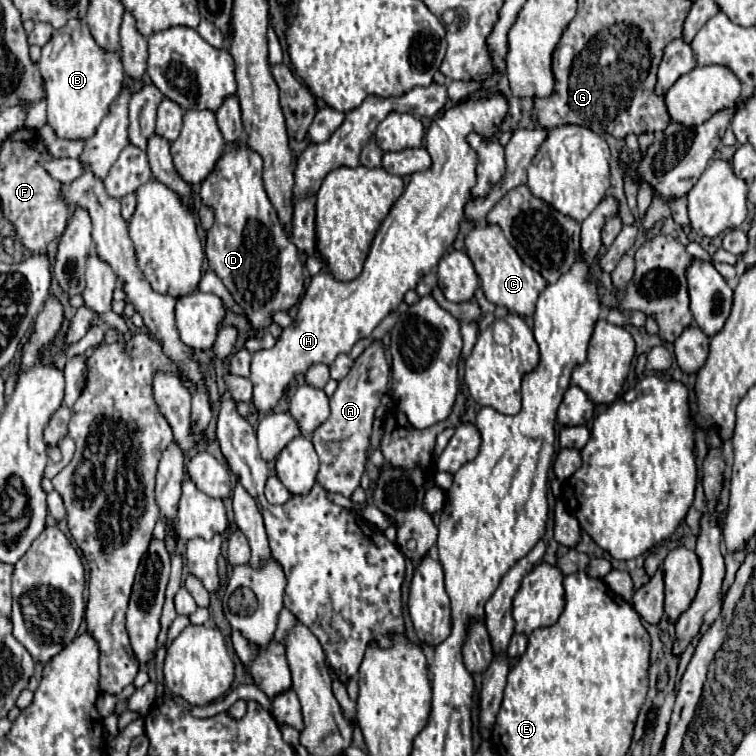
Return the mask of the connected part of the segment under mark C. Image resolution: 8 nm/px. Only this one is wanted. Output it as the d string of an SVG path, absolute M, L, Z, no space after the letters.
M476 225L466 235L466 253L474 263L474 269L480 277L484 295L494 305L504 305L508 311L518 313L520 317L534 313L534 303L540 291L546 287L544 277L530 269L516 253L516 249L506 241L502 229L498 225Z

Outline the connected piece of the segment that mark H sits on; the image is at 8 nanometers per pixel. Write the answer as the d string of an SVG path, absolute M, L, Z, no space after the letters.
M490 91L486 97L470 97L458 105L452 105L450 109L442 111L438 117L432 119L426 139L424 139L426 151L432 157L432 165L426 171L418 171L410 177L410 183L406 185L404 193L392 205L388 217L382 221L360 277L356 277L352 281L338 281L328 269L326 271L322 269L318 275L312 277L310 285L298 305L298 315L296 315L294 323L282 331L276 347L268 349L268 351L260 351L260 353L286 353L286 361L282 361L280 357L272 357L272 355L258 355L258 351L252 357L250 381L254 383L254 403L260 411L274 409L276 403L280 401L286 385L292 381L292 377L298 373L304 373L312 363L330 365L340 353L350 353L352 345L358 339L368 337L374 331L374 327L400 305L406 291L414 289L416 283L426 273L430 273L438 267L438 261L442 259L442 255L446 251L450 251L450 247L454 243L458 225L464 217L464 205L470 199L472 187L476 185L478 153L468 145L468 135L478 133L484 139L494 139L500 133L500 125L506 119L506 115L508 115L506 95L500 91Z

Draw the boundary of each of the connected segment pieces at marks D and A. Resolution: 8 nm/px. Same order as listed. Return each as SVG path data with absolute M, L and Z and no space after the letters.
M230 147L230 149L226 149L224 155L218 159L214 171L204 179L200 197L202 197L202 203L204 203L204 205L212 205L214 215L216 215L212 229L206 233L206 257L208 257L210 269L222 279L222 283L226 285L226 289L230 291L230 295L234 297L234 301L236 301L236 303L240 305L240 309L244 311L244 315L246 315L246 319L250 321L250 325L252 325L256 331L264 331L266 327L272 325L272 315L274 315L276 311L290 311L290 309L300 301L300 295L304 293L304 265L302 265L302 261L300 261L300 257L298 257L296 245L294 245L294 243L290 241L290 237L286 235L286 229L284 229L284 225L280 223L280 219L278 219L278 215L276 215L276 209L274 209L274 205L270 203L270 199L268 199L268 195L266 195L266 189L264 189L264 183L262 183L262 159L260 159L260 155L254 153L254 151L248 149L248 147Z
M374 341L352 365L350 373L338 383L336 393L330 397L330 417L312 433L314 449L320 457L320 471L316 481L344 497L350 497L360 485L360 477L366 469L366 449L370 447L370 433L374 411L380 405L384 391L388 389L390 367L384 357L380 341Z

